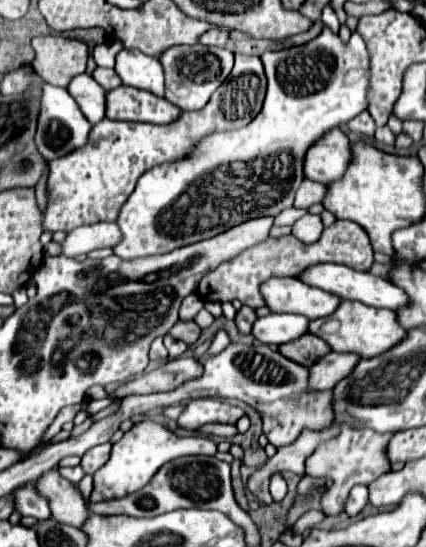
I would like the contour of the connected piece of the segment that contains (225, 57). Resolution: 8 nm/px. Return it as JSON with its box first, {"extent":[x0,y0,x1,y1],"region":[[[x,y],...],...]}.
{"extent":[160,45,234,111],"region":[[[182,45],[172,47],[160,55],[160,63],[166,75],[166,99],[180,107],[182,111],[202,109],[210,95],[226,81],[234,65],[234,53],[230,49],[220,47],[204,47],[204,45]]]}

